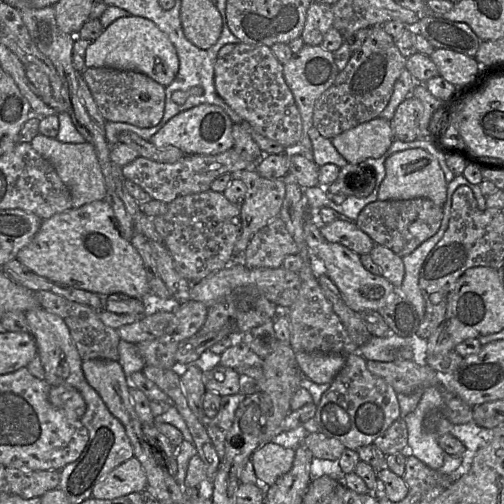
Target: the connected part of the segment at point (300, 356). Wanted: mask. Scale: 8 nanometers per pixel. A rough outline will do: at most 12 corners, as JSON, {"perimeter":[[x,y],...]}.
{"perimeter":[[295,352],[303,373],[317,384],[331,383],[346,355]]}

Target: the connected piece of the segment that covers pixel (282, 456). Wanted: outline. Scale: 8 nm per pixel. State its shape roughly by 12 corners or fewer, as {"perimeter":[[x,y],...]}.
{"perimeter":[[275,442],[251,456],[264,487],[289,472],[295,449]]}

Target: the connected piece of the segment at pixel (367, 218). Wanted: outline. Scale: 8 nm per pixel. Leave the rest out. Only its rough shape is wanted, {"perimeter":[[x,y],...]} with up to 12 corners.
{"perimeter":[[377,200],[356,224],[404,257],[438,232],[443,206]]}

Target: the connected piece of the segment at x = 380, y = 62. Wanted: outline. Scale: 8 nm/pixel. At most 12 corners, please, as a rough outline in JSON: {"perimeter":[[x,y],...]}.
{"perimeter":[[373,26],[322,93],[313,126],[327,139],[380,116],[405,69]]}

